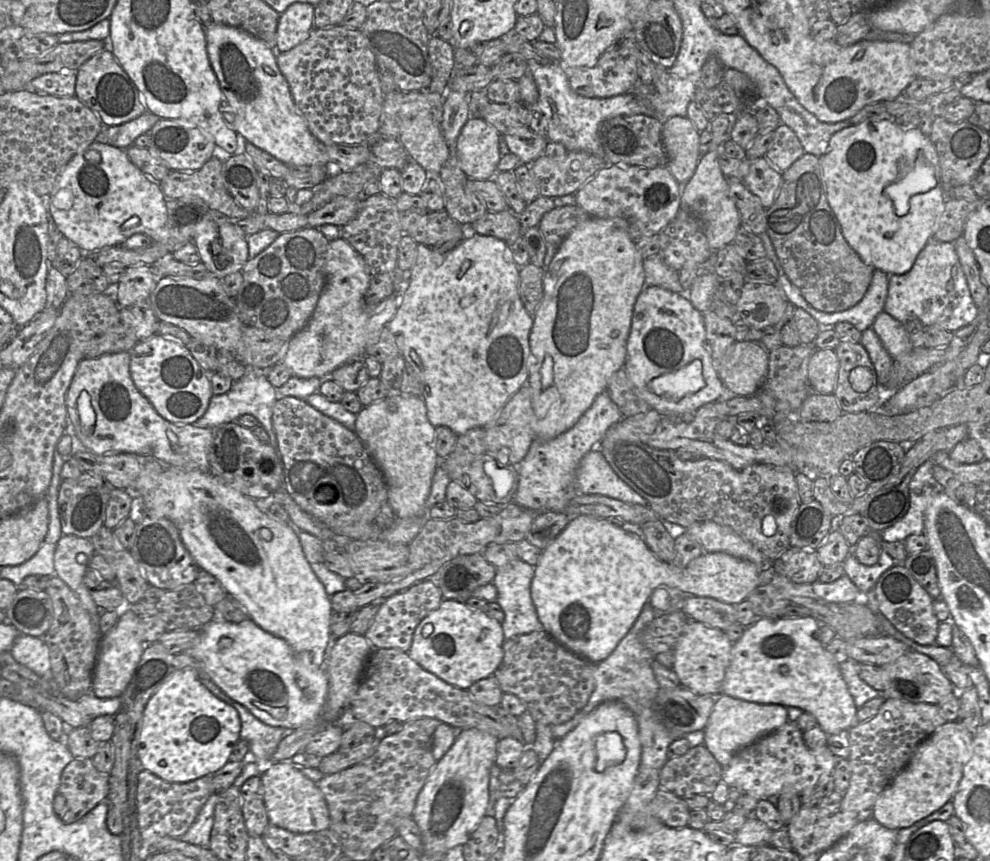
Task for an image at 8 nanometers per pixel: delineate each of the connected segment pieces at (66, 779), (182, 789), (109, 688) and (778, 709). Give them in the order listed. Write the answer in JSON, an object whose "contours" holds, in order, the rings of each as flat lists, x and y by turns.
{"contours":[[[74,758,63,769,58,793,66,799,67,812,62,822,70,824,104,801,109,789,109,774,99,772,91,758]],[[141,769,137,776,137,822,142,841,149,838,182,836,196,819,200,809,214,793,213,774,186,782,167,782,151,772]],[[125,605,125,607,122,608,116,625,107,634,102,635,99,653,92,675,92,692,98,698,112,698,120,696,129,683,134,669,143,653,144,644,141,639,141,617,134,613,133,610,130,609,130,606,131,605]],[[729,695,715,697,715,704,704,730,704,745,724,768,741,749,768,735,788,722,787,708,780,704,745,701]]]}

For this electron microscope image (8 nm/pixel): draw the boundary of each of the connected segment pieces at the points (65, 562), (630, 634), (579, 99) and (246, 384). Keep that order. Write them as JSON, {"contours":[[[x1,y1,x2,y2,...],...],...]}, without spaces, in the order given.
{"contours":[[[62,535,54,554,54,575,60,578,77,595,94,623,98,625,101,610,95,604,84,584,83,578,89,566,87,563,79,564,77,562,76,556,79,553,85,554,90,561,95,555,92,540,73,535]],[[648,601,644,604,639,617,619,641,613,652,603,661,596,663,595,686,587,704,570,720,561,724,550,725,550,728,554,740,560,740,601,703,618,702,634,714,638,723,641,743,640,769,655,768,661,770,668,761,667,748,675,738,653,711,653,703,660,688,652,669,655,655,640,641,643,629,655,618,654,611,648,607,648,604,650,604]],[[528,60,527,64,528,72,533,76,539,93,536,105,530,108,540,111,545,116,547,139,563,144,567,151,585,151,607,161,598,135,599,126,603,121,617,116,638,114,655,116,649,106,634,93,609,98,588,98,576,94,570,87,568,72,563,64,544,67,535,60]],[[247,368,242,378,235,381,227,393,213,395,205,413,193,425,200,428,217,428,222,424,234,422,244,414,251,414,260,422,269,435,270,444,278,446,272,426,272,413,277,401,277,389,269,382,266,371,254,371]]]}

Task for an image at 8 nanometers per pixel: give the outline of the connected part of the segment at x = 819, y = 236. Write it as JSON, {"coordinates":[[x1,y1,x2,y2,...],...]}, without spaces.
{"coordinates":[[804,153,782,173,776,200,766,209,766,232,786,276,813,308,841,312,864,297,875,268,860,258,842,234,827,200,820,157]]}

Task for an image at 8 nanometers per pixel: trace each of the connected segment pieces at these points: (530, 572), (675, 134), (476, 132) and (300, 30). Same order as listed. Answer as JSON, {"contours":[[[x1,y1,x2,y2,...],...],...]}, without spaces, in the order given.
{"contours":[[[520,558,497,568,493,584,498,592,497,602,505,614,501,623,505,640,543,630,531,598,534,572,535,566]],[[686,117,668,119,662,140,668,157,668,169,679,184,686,184,694,175,701,156,700,133]],[[469,118,455,144,460,167,469,179,489,180,495,177,502,157,501,137,496,128,484,119]],[[294,3,280,14,276,30,277,53,285,53,305,42,314,29,315,6]]]}

